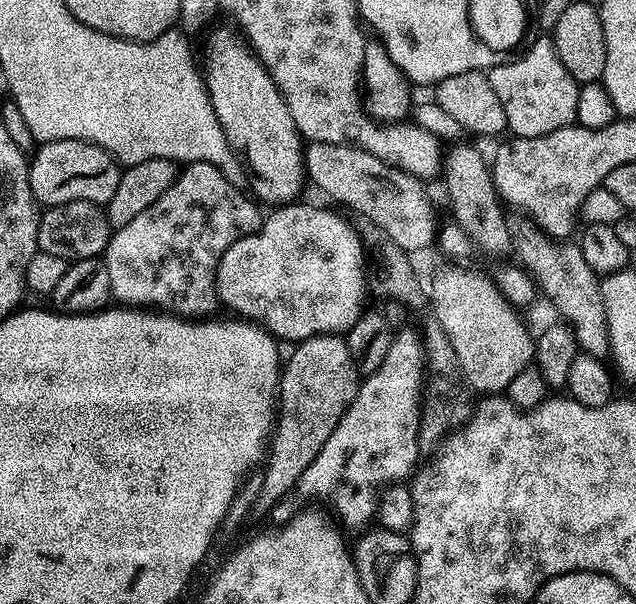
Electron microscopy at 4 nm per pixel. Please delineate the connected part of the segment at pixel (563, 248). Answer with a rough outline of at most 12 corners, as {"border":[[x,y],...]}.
{"border":[[511,222],[514,253],[572,326],[581,350],[609,356],[601,278],[579,244]]}

